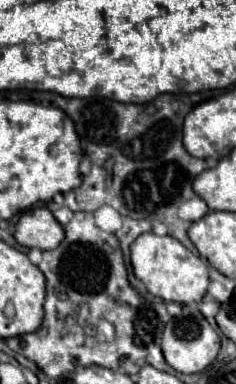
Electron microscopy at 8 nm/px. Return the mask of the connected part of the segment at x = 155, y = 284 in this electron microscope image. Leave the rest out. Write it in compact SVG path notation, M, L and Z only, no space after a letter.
M152 232L140 234L130 244L130 262L134 276L146 286L146 290L152 296L158 296L166 302L190 304L190 302L200 302L206 294L210 282L206 264L200 260L200 256L192 254L172 236L156 236Z

